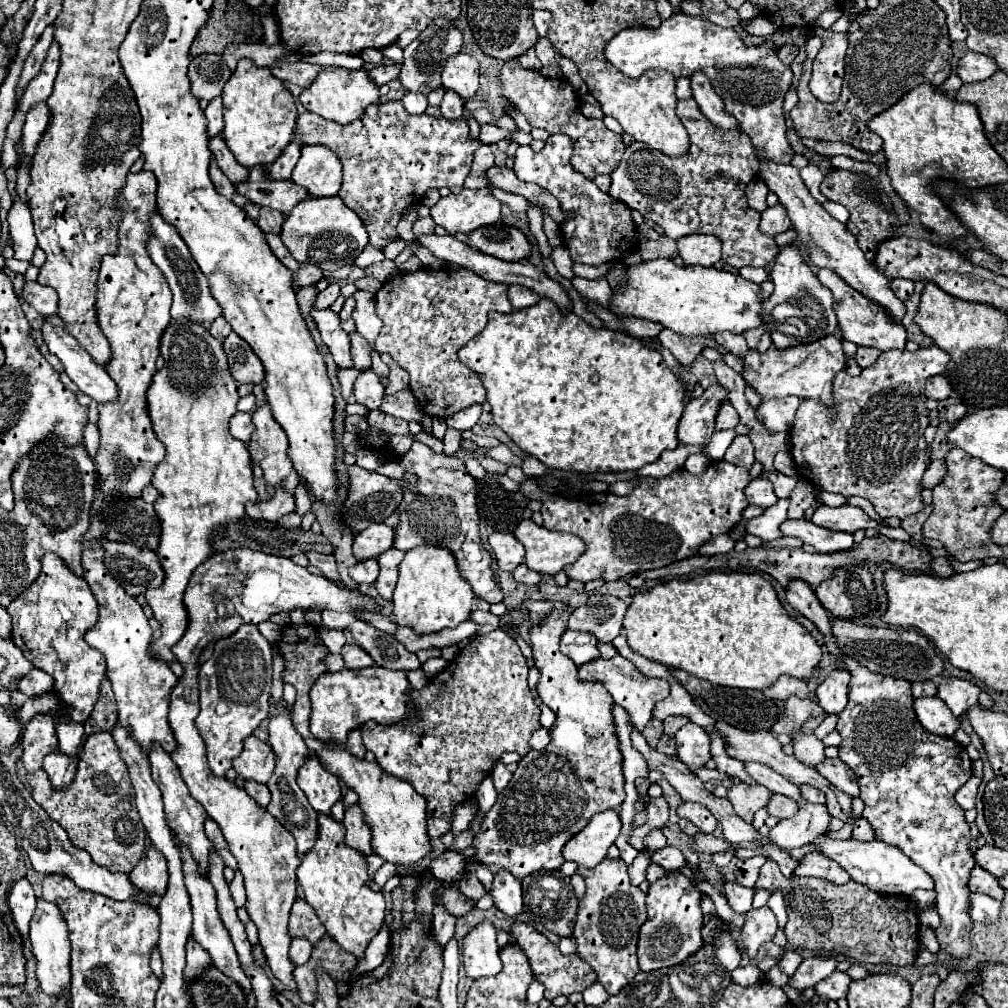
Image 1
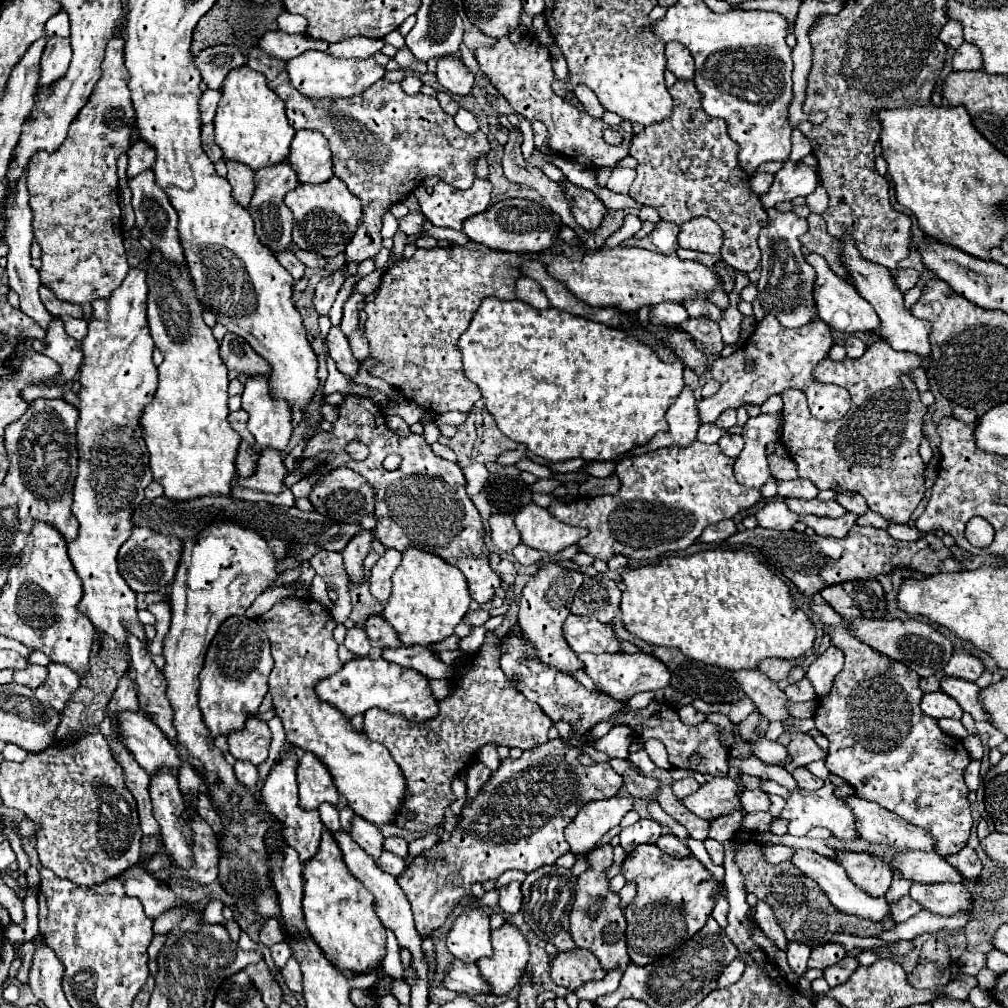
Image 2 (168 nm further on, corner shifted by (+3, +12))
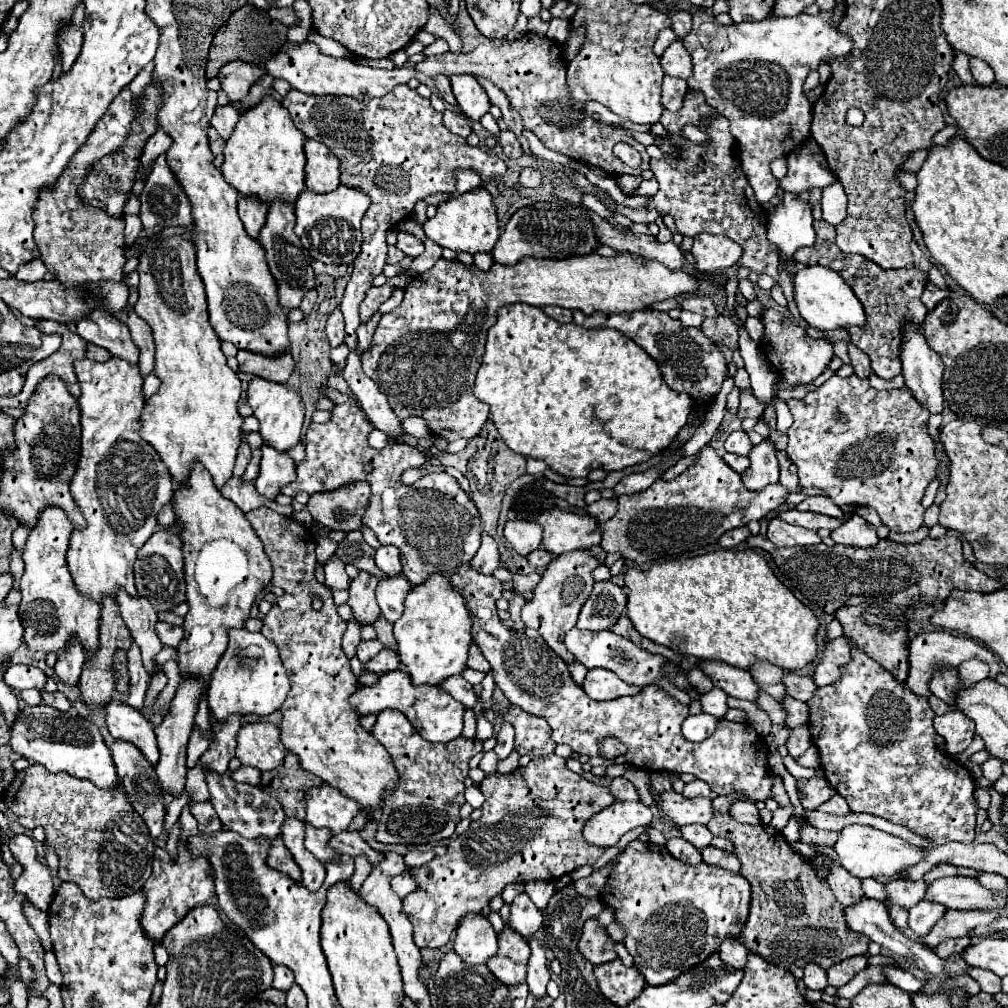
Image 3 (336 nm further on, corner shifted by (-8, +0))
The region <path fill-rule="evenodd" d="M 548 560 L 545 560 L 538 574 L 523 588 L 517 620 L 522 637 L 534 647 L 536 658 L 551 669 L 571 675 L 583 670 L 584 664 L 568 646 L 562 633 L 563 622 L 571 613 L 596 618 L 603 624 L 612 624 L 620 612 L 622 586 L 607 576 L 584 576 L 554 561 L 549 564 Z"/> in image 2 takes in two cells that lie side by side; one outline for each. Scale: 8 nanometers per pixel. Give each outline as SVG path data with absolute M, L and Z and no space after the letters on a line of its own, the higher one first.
M549 559L539 569L538 574L532 577L520 594L519 613L517 614L518 625L521 627L522 637L525 637L534 647L536 658L545 666L557 669L565 674L575 674L584 669L584 664L571 647L568 646L562 633L563 622L570 614L572 599L577 589L583 583L584 575L569 570L554 561L549 564Z
M584 576L583 583L577 589L574 599L572 599L570 613L596 618L598 622L603 624L612 624L615 616L620 612L621 597L621 584L615 583L607 576Z

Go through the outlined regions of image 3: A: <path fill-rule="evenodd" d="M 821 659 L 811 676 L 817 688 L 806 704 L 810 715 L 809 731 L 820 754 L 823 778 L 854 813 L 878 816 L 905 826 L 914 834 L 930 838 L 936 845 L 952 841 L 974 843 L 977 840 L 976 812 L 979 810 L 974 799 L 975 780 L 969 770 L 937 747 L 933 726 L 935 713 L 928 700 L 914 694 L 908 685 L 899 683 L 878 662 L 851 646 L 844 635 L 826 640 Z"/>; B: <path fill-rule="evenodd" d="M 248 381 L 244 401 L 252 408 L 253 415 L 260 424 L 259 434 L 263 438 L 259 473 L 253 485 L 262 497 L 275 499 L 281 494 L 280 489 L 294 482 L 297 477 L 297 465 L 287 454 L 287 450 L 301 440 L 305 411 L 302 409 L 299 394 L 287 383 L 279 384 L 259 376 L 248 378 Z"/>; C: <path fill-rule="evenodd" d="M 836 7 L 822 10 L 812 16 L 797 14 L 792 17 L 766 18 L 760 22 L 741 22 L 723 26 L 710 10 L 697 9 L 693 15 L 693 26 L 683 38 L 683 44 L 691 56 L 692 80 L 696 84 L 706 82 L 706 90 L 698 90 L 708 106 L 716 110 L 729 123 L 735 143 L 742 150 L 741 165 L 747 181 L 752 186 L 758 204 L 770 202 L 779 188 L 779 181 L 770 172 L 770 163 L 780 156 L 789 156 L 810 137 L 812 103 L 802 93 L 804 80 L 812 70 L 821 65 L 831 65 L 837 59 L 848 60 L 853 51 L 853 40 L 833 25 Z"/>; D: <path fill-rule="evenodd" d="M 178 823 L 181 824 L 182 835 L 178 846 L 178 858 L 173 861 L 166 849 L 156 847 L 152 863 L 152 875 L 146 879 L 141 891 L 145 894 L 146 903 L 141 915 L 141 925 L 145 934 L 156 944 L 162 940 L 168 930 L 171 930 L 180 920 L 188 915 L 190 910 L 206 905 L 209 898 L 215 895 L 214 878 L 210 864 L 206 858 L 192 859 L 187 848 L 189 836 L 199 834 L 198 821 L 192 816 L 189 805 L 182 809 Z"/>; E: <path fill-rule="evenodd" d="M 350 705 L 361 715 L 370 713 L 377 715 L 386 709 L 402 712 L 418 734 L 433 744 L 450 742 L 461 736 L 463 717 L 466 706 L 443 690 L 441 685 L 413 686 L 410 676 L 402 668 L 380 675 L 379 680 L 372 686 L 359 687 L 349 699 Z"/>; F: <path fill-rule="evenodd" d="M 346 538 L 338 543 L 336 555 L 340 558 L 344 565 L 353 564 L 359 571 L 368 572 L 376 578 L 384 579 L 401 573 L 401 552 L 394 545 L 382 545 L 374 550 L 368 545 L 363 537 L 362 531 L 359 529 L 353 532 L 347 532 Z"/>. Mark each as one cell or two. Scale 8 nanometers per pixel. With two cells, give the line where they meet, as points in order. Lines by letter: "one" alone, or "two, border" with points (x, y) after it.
A: two, border (852, 646), (850, 658), (840, 668), (837, 679), (825, 686), (817, 687)
B: two, border (263, 442), (265, 441), (279, 451), (286, 453)
C: one
D: one
E: one
F: two, border (376, 550), (374, 553), (374, 563), (389, 576)

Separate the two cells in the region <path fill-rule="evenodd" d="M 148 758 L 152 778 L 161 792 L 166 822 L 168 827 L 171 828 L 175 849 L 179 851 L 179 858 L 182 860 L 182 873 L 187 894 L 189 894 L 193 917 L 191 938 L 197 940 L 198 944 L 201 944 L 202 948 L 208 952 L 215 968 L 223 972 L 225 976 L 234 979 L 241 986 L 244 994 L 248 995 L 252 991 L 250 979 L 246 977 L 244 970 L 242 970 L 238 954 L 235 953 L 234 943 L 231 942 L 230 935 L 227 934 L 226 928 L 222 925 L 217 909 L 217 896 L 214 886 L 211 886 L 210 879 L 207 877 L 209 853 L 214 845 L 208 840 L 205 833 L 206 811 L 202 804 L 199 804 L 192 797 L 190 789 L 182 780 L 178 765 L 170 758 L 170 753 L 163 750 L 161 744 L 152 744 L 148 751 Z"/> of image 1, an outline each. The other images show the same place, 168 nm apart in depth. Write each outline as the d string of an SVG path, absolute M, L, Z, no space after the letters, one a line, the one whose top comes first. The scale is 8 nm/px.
M152 744L148 751L148 758L152 778L154 782L157 783L158 789L160 789L161 792L168 827L171 828L173 835L177 835L177 838L181 839L181 842L189 846L190 853L192 853L194 859L197 859L199 870L201 873L207 875L209 853L210 849L214 848L214 845L208 840L205 833L206 811L202 807L202 804L199 804L199 802L192 797L190 789L186 786L184 780L182 780L178 765L170 758L170 753L163 750L161 744Z
M173 835L173 840L175 849L179 851L179 858L182 860L184 883L190 898L193 917L191 938L197 940L198 944L201 944L202 948L208 952L215 968L223 972L225 976L234 979L241 986L244 994L248 995L252 991L251 982L246 977L244 970L242 970L242 966L240 966L238 954L235 953L234 943L231 942L230 935L227 934L226 928L222 925L222 920L219 917L217 909L217 896L214 891L214 886L211 886L210 879L207 875L201 873L199 870L197 859L194 859L192 853L190 853L189 846L181 842L181 839L178 839L177 835Z

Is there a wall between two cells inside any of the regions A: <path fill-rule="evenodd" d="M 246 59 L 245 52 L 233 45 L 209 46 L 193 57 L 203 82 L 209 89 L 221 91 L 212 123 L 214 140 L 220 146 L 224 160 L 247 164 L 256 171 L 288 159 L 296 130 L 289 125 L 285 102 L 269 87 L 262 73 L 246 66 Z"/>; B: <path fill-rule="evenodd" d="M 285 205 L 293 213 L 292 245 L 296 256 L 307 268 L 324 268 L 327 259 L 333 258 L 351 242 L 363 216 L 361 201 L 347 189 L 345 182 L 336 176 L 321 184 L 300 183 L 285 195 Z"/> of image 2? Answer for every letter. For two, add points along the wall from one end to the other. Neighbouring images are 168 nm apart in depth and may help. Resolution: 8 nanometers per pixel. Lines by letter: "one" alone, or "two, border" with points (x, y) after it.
A: two, border (245, 65), (239, 65), (234, 68), (224, 78), (220, 89)
B: two, border (296, 248), (316, 252), (326, 259)

